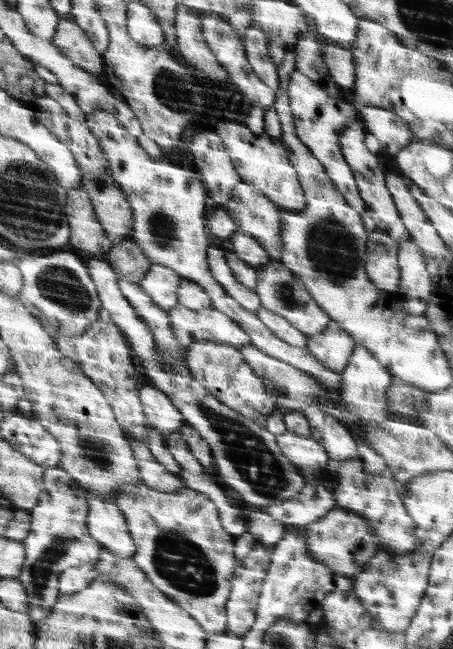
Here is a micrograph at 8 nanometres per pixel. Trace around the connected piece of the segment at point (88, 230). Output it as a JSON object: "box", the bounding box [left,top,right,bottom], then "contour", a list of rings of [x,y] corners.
{"box":[68,188,112,254],"contour":[[[84,188],[69,190],[68,214],[72,223],[72,244],[80,250],[102,254],[108,252],[112,242],[106,238],[102,223],[95,214],[94,204]]]}

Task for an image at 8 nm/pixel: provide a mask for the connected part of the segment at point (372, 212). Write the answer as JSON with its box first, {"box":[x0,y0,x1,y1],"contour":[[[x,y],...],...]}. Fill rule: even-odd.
{"box":[340,120,408,242],"contour":[[[356,120],[352,125],[348,125],[340,136],[341,151],[345,161],[354,173],[358,192],[360,192],[360,197],[362,197],[364,205],[366,205],[366,214],[374,220],[376,229],[380,231],[388,230],[388,234],[392,234],[392,239],[396,239],[398,242],[402,241],[408,237],[408,232],[400,218],[392,195],[386,188],[384,172],[382,172],[382,166],[380,166],[381,163],[378,161],[376,154],[370,152],[364,144],[364,134],[366,134],[366,130],[362,120]]]}

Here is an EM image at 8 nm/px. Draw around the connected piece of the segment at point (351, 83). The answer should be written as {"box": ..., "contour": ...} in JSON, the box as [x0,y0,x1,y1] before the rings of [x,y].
{"box":[324,44,355,95],"contour":[[[330,44],[324,48],[324,63],[338,87],[348,95],[352,94],[355,86],[355,58],[351,50]]]}

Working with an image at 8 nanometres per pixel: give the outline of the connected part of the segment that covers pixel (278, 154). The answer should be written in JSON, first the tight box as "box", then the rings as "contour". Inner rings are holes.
{"box":[213,119,306,210],"contour":[[[224,119],[213,129],[223,139],[230,152],[232,162],[238,167],[243,180],[252,183],[260,192],[271,199],[281,210],[304,209],[306,199],[299,183],[294,164],[284,142],[279,138],[262,133],[255,136],[246,124]]]}

